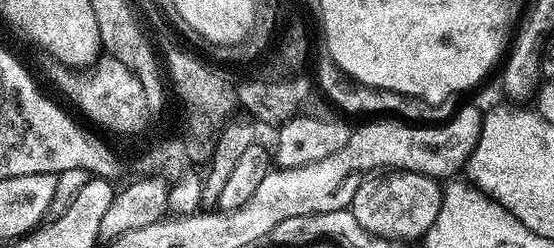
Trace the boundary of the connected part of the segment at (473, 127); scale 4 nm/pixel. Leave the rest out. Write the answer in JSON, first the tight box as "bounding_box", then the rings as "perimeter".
{"bounding_box":[327,106,484,180],"perimeter":[[[464,106],[455,111],[452,117],[439,124],[413,124],[408,120],[393,120],[388,116],[380,116],[375,120],[368,120],[365,126],[360,126],[349,133],[344,147],[338,152],[334,152],[327,158],[330,165],[340,168],[340,180],[351,174],[359,174],[372,170],[378,166],[387,168],[389,171],[409,170],[415,174],[424,174],[427,178],[437,180],[448,180],[455,170],[463,171],[472,150],[476,146],[476,141],[480,135],[480,129],[484,123],[484,114],[476,106]]]}

